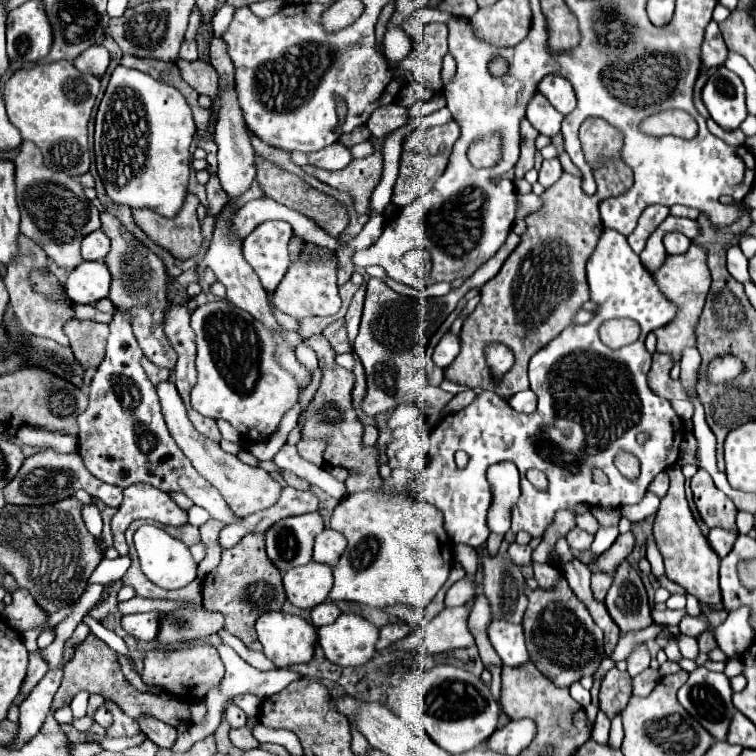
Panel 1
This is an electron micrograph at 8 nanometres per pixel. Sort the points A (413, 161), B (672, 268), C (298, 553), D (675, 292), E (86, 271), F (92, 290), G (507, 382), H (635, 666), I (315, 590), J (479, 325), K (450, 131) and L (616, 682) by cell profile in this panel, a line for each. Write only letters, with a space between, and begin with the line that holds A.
A K
B D
C
E F
G J
H
I
L

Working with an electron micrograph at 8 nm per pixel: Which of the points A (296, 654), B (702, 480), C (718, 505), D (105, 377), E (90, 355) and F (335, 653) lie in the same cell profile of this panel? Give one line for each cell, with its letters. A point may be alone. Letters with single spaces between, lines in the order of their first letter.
A
B C
D
E
F

